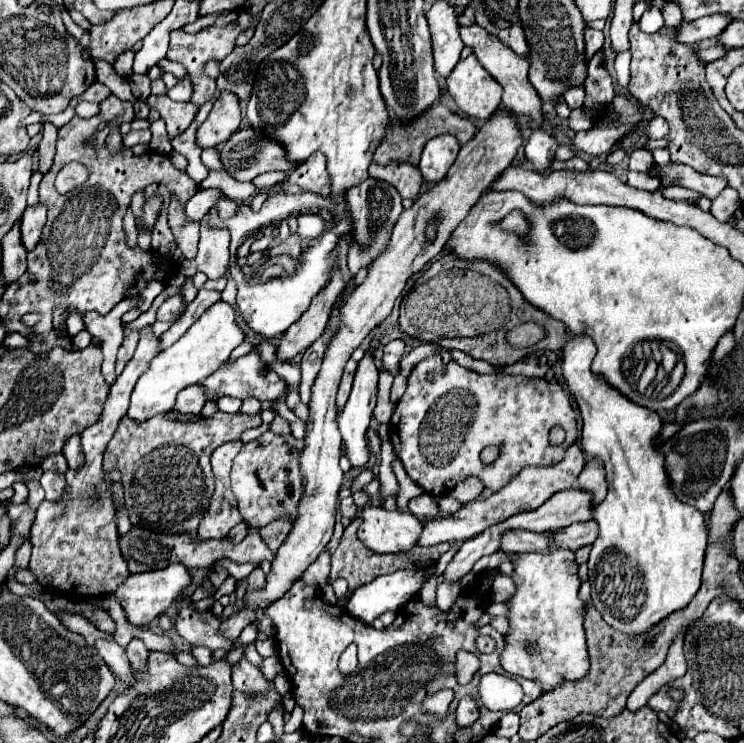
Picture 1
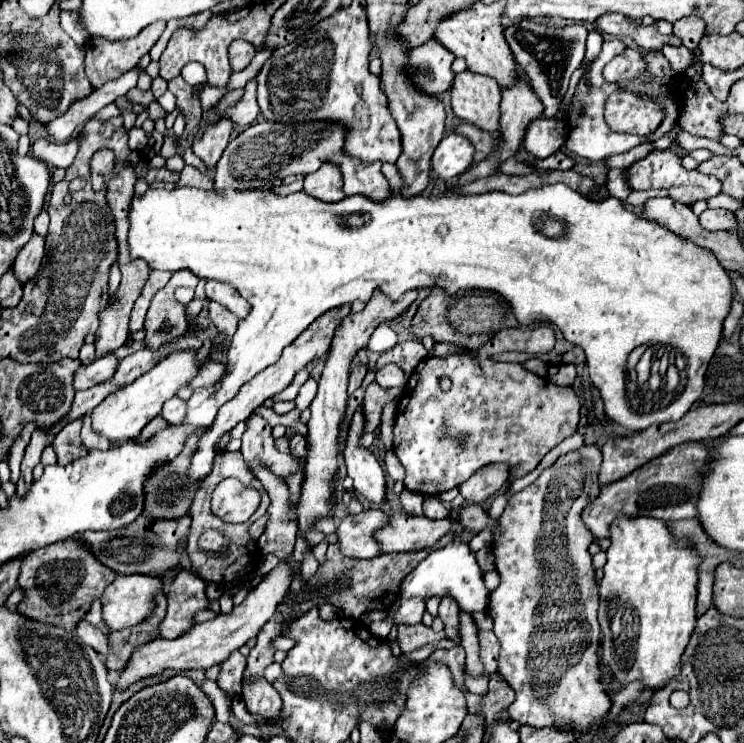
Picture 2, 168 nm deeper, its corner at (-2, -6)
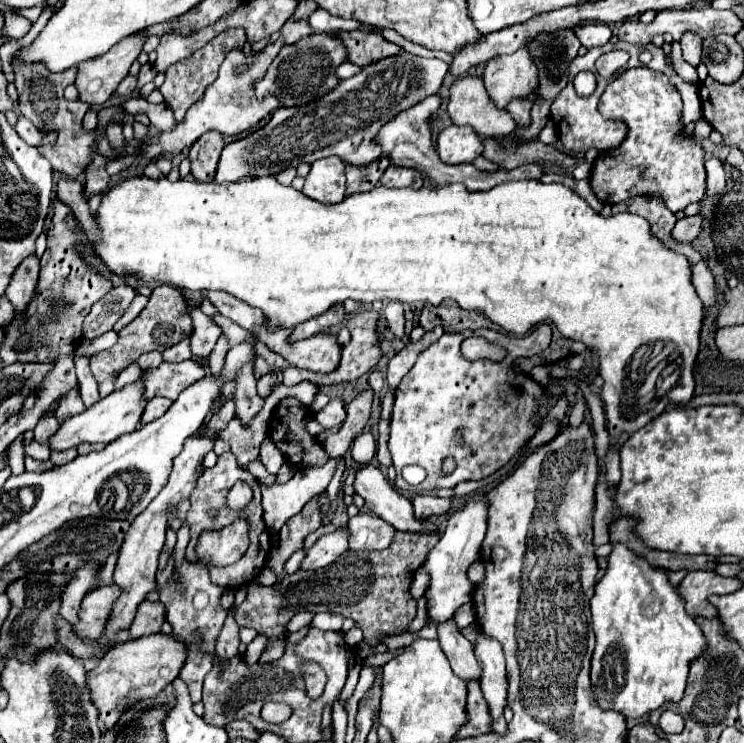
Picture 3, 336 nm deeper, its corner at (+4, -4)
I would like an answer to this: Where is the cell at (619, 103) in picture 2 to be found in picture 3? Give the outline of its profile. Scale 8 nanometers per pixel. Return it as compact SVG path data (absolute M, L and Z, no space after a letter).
M650 68L624 70L606 86L600 98L600 114L626 122L628 134L618 148L600 152L592 166L590 186L600 202L618 204L636 196L660 196L668 210L676 214L688 204L702 200L706 192L704 150L692 136L684 136L680 112L682 98L662 72Z

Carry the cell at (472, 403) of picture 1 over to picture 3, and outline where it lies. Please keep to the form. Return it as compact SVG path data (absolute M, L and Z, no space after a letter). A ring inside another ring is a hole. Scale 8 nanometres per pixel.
M540 324L526 336L506 336L498 330L462 330L462 332L444 332L440 340L430 344L418 354L416 364L410 368L408 376L396 388L396 404L390 420L390 452L396 468L396 488L400 492L422 494L436 488L454 488L462 480L482 480L510 462L516 450L536 434L538 426L534 424L534 414L540 404L548 402L550 412L542 420L564 420L568 410L568 400L550 400L544 394L544 388L526 374L516 374L512 362L520 354L538 354L552 340L552 328ZM468 336L484 336L492 344L506 348L506 358L500 362L494 360L476 360L470 362L462 356L460 344ZM502 398L502 400L500 400ZM462 432L462 436L452 442L450 438ZM452 456L456 460L456 470L448 476L440 476L442 460ZM408 464L422 466L426 470L426 480L418 486L410 486L402 478L402 468Z

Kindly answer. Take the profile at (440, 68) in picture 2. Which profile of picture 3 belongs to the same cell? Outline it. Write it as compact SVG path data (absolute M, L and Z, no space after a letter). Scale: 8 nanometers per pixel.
M402 52L398 56L390 56L384 60L378 60L370 66L364 66L356 76L342 80L334 90L330 90L330 94L324 94L320 100L316 102L308 102L304 106L292 106L292 108L278 108L270 122L256 130L254 134L230 142L224 146L220 162L218 162L218 172L214 182L238 182L240 178L246 176L268 176L268 174L278 174L282 170L286 170L288 166L296 168L300 162L316 162L320 158L328 158L328 156L340 156L346 164L356 164L356 166L366 166L370 162L374 162L382 150L378 146L378 142L374 142L378 130L390 122L390 118L394 118L396 114L400 114L402 110L408 110L410 106L414 106L416 102L420 102L422 98L436 94L438 88L442 86L442 80L448 72L448 64L436 58L420 58L420 56L412 56L408 52Z

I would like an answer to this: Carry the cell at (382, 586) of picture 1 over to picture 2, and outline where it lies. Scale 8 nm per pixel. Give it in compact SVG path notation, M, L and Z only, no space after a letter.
M454 540L452 544L434 550L426 560L422 560L406 578L404 584L400 584L400 600L408 600L408 598L424 598L428 600L430 596L452 596L458 606L468 612L484 612L488 608L488 596L490 592L484 586L482 580L482 570L476 564L474 552L468 548L466 542L458 542Z

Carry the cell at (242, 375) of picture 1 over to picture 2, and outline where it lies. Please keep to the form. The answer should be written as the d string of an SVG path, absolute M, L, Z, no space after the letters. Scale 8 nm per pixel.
M208 362L208 364L204 364L202 370L200 370L200 374L190 384L186 384L178 392L178 396L182 400L188 400L196 388L208 388L208 386L218 384L224 378L224 372L226 372L226 366L222 362Z

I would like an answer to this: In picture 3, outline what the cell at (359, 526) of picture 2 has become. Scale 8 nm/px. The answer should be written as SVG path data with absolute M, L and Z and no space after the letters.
M344 526L334 534L320 536L312 548L304 550L306 556L300 564L300 570L318 570L318 568L332 564L340 554L348 552L348 538L346 536L348 534L346 534Z

